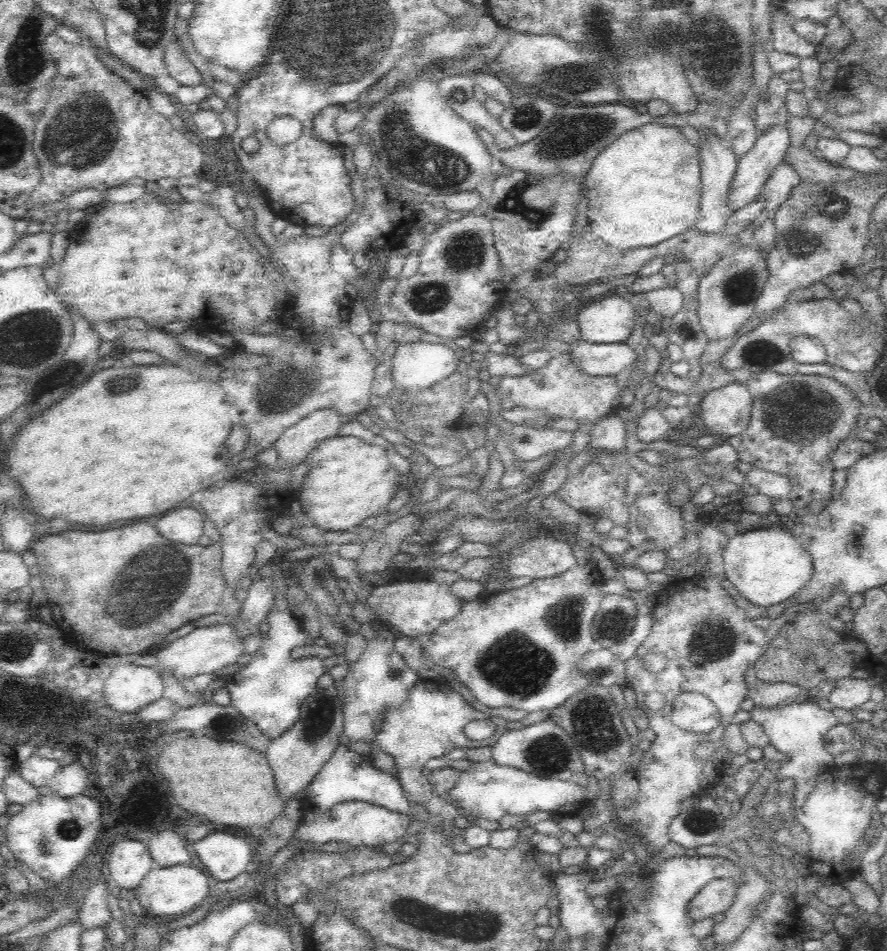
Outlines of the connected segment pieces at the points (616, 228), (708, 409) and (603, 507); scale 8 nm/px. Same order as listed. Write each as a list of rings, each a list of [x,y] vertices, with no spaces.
[[[646,124],[616,138],[586,172],[588,228],[618,248],[660,244],[696,224],[700,212],[698,147],[677,127]]]
[[[734,382],[703,394],[701,403],[695,411],[696,415],[702,418],[706,428],[710,428],[710,430],[714,430],[718,434],[739,436],[748,426],[751,408],[752,395],[748,391],[748,386],[746,386],[746,383]]]
[[[597,454],[592,462],[582,468],[578,474],[569,476],[567,481],[555,493],[565,508],[572,508],[584,515],[594,515],[594,510],[600,511],[600,516],[609,516],[614,525],[629,526],[629,501],[626,498],[627,479],[631,465],[627,462],[627,454]]]

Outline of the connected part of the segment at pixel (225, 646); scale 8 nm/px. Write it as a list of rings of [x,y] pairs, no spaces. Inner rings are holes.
[[[228,623],[203,626],[170,642],[166,648],[154,654],[154,657],[160,663],[160,669],[168,671],[168,674],[174,675],[176,679],[192,678],[197,674],[213,674],[224,666],[237,663],[243,654],[242,641],[236,635],[234,627]]]

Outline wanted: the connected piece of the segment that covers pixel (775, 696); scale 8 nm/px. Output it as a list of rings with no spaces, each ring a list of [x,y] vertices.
[[[756,680],[752,686],[748,686],[747,698],[752,698],[755,707],[772,708],[806,701],[806,690],[795,684]]]

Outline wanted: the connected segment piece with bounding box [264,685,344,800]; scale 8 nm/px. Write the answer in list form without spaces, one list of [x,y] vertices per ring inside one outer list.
[[[333,685],[327,689],[317,688],[301,702],[297,723],[282,735],[273,738],[268,744],[264,754],[272,767],[274,783],[276,783],[276,791],[278,791],[280,799],[288,800],[291,796],[298,794],[300,790],[304,790],[340,745],[340,735],[343,734],[344,726],[342,700],[342,697],[338,697]]]

